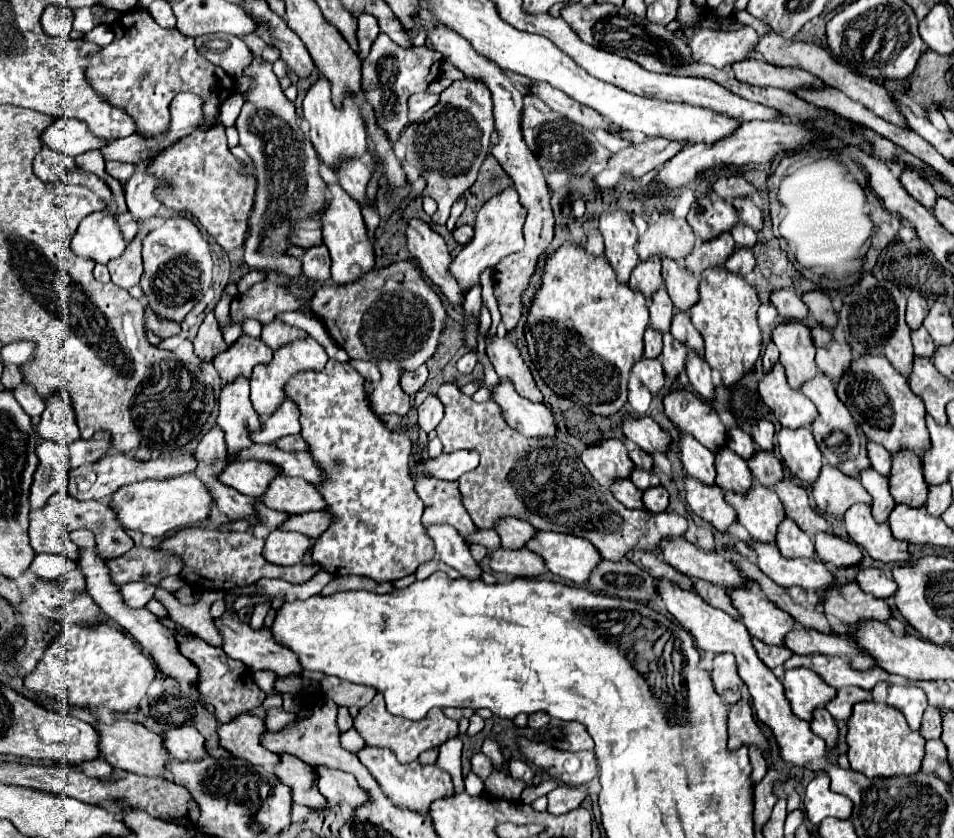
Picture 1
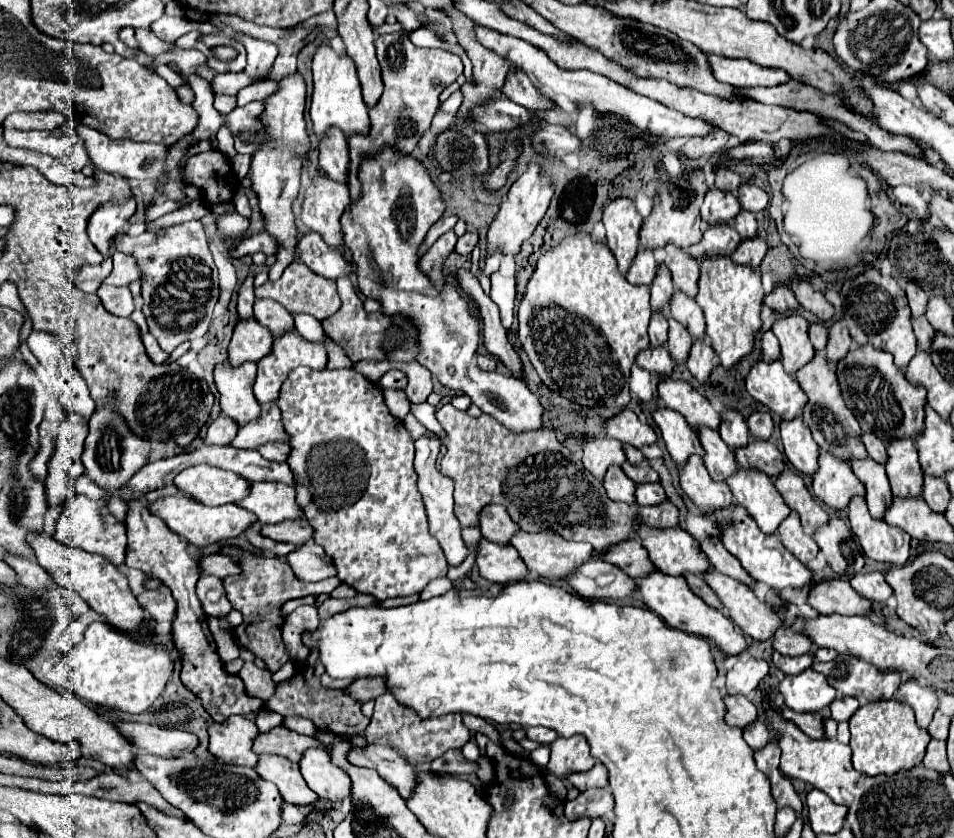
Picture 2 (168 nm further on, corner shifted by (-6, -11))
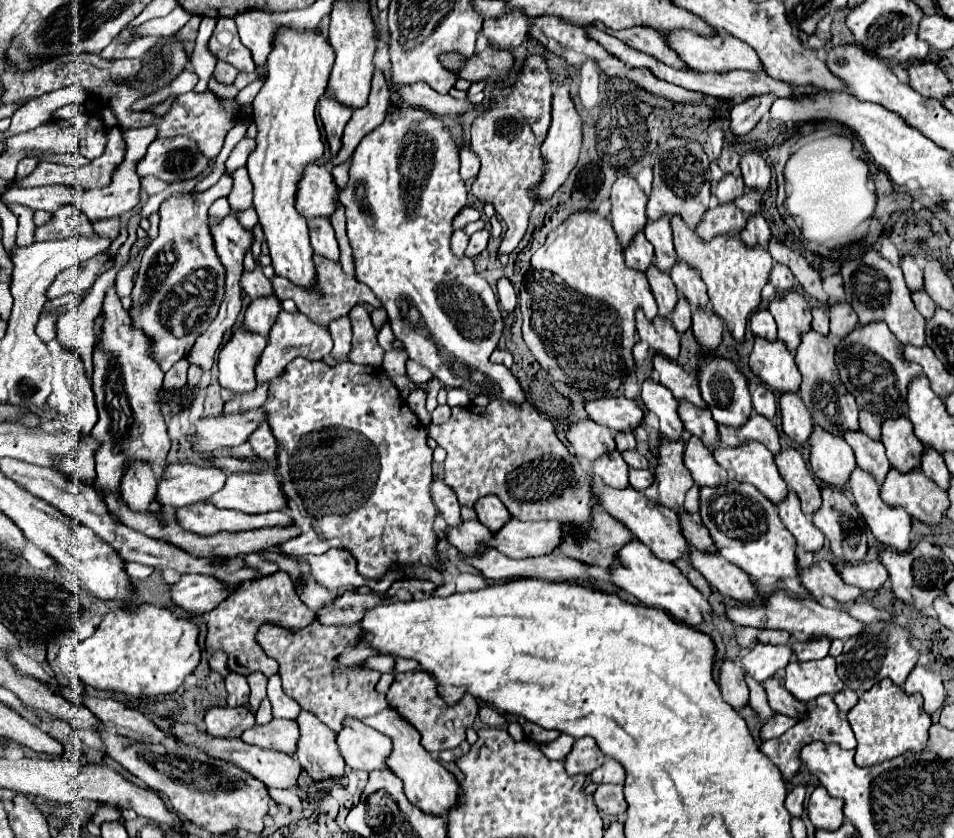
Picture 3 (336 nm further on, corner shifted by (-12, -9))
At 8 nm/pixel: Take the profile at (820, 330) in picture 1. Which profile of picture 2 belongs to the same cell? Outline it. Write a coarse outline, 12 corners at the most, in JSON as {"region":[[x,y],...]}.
{"region":[[812,323],[808,333],[816,351],[826,349],[828,327]]}

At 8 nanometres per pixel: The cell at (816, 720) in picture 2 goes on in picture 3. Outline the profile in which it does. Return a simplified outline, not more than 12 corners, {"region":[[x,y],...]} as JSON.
{"region":[[776,677],[764,685],[772,711],[788,717],[806,717],[800,703]]}

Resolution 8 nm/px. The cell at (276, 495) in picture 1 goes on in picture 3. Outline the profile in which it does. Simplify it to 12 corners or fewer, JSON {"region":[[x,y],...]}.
{"region":[[232,473],[208,503],[286,509],[276,473]]}

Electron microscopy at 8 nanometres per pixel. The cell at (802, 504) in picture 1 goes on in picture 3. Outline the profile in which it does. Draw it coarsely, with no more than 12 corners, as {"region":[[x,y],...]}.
{"region":[[784,447],[774,455],[786,485],[810,519],[820,507],[820,485],[802,453]]}

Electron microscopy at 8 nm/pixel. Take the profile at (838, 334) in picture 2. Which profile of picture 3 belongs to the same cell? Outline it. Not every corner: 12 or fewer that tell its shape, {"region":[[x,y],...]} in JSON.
{"region":[[850,303],[828,307],[832,337],[846,337],[858,325]]}

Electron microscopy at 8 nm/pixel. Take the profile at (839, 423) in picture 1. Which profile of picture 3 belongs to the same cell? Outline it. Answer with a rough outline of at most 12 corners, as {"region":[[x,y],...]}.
{"region":[[802,333],[798,393],[832,433],[858,429],[858,405],[840,381],[834,341]]}

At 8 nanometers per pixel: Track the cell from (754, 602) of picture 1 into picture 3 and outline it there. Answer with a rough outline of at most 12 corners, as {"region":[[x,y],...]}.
{"region":[[690,549],[704,579],[734,601],[752,601],[748,573],[718,553]]}

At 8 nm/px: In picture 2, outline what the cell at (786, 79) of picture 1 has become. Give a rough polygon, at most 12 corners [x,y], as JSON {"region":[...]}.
{"region":[[712,55],[716,79],[734,87],[788,83],[782,69],[748,59]]}

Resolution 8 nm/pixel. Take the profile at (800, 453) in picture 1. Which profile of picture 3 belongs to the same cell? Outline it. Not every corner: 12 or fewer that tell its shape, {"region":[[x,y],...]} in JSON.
{"region":[[782,393],[784,433],[808,443],[812,417],[796,393]]}

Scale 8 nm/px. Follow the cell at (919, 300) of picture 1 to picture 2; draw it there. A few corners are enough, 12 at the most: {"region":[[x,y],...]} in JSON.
{"region":[[906,285],[912,317],[926,315],[928,295],[914,285]]}

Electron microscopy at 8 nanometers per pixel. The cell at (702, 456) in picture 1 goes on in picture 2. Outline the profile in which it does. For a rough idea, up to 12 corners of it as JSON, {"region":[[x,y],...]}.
{"region":[[666,407],[654,411],[676,465],[704,455],[686,419]]}

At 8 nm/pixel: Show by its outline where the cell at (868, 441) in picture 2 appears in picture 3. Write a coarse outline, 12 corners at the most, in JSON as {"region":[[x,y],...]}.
{"region":[[866,409],[858,411],[860,429],[880,437],[882,419]]}

